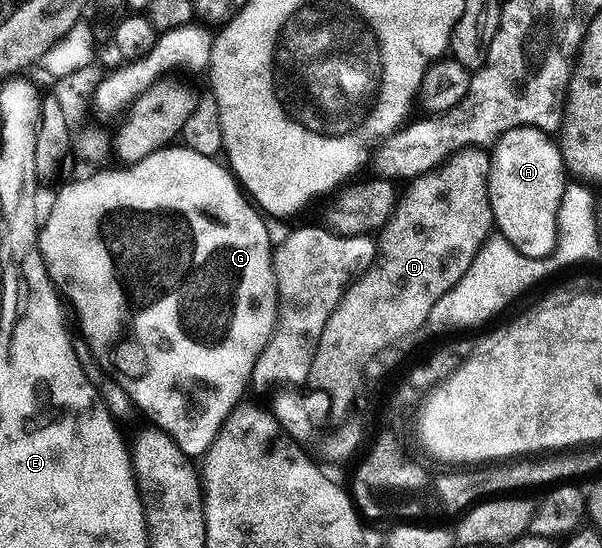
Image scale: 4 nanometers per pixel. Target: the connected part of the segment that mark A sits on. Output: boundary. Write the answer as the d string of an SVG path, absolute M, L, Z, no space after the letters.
M530 125L528 127L516 127L512 131L504 131L504 135L500 135L498 140L494 142L489 150L490 155L490 174L488 175L488 199L492 207L492 215L494 216L494 229L501 236L508 239L508 243L512 243L512 247L516 247L516 251L520 251L520 255L525 257L546 257L551 252L555 242L557 241L557 225L558 225L558 207L560 199L564 195L568 184L568 174L565 165L562 163L562 153L559 151L555 138L551 134L534 129Z

